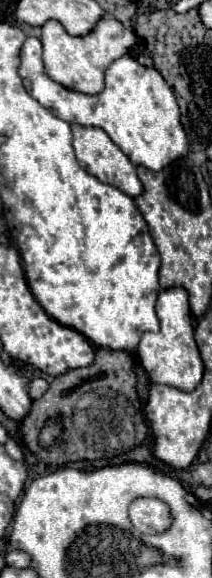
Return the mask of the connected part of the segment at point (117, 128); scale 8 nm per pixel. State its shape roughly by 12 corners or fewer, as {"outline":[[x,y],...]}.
{"outline":[[39,38],[19,72],[67,124],[103,128],[135,166],[189,156],[175,92],[121,56],[87,96],[43,70]]}

